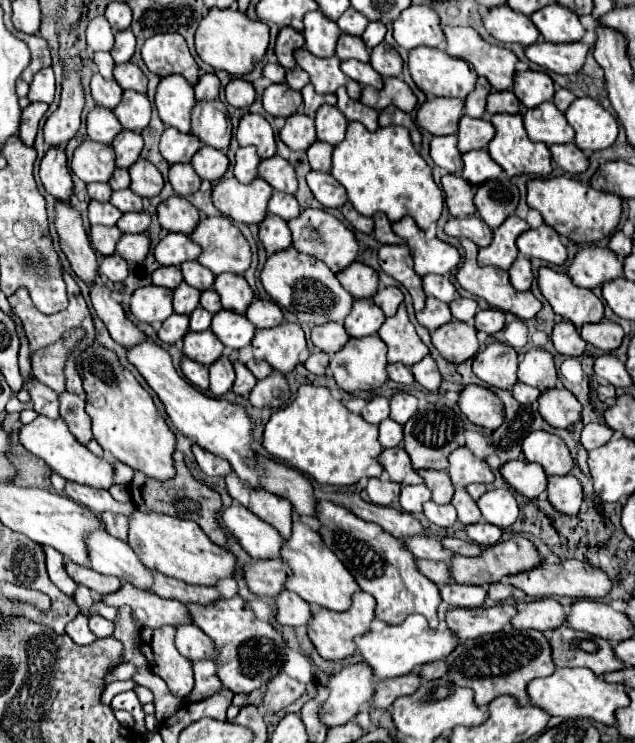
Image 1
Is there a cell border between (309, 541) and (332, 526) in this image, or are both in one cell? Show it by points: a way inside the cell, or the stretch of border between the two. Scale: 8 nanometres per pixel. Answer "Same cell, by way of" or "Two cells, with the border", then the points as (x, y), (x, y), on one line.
Two cells, with the border (316, 528), (318, 534), (322, 537), (323, 543), (338, 556), (342, 564), (352, 573), (352, 576), (360, 585), (361, 591)

